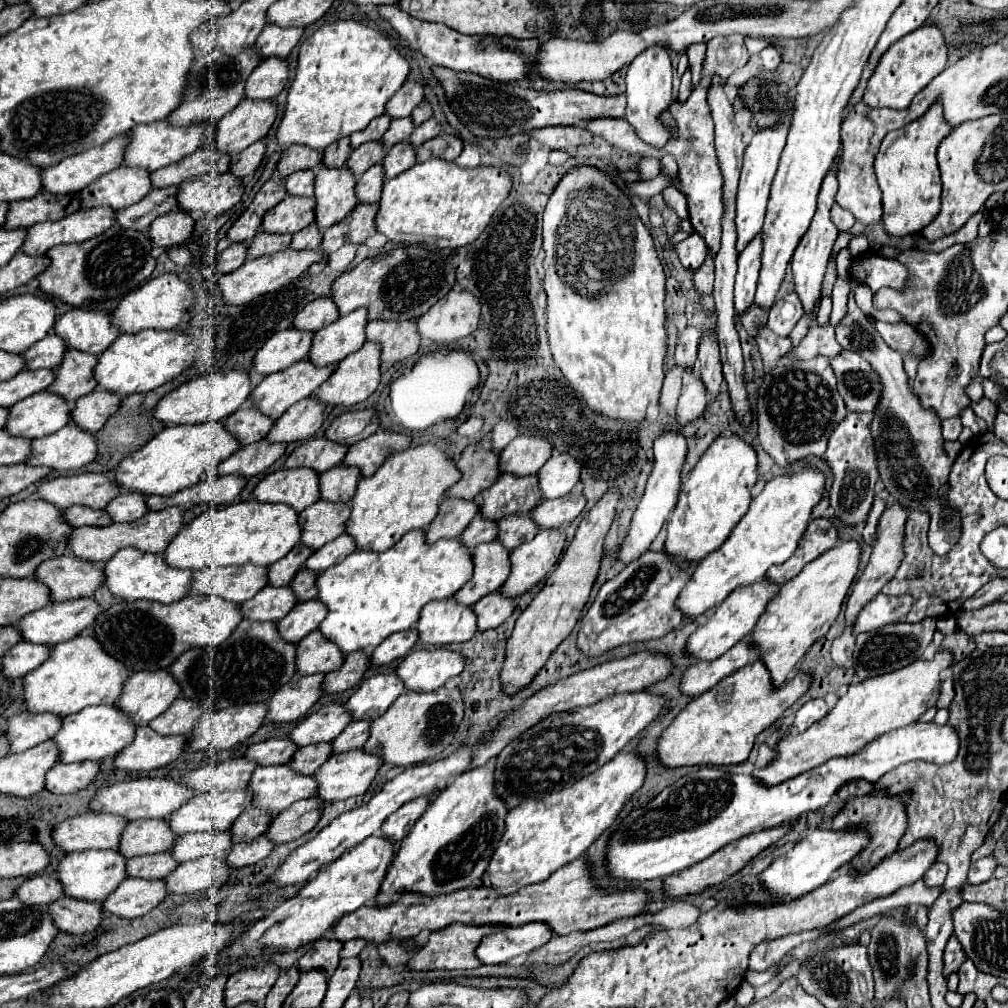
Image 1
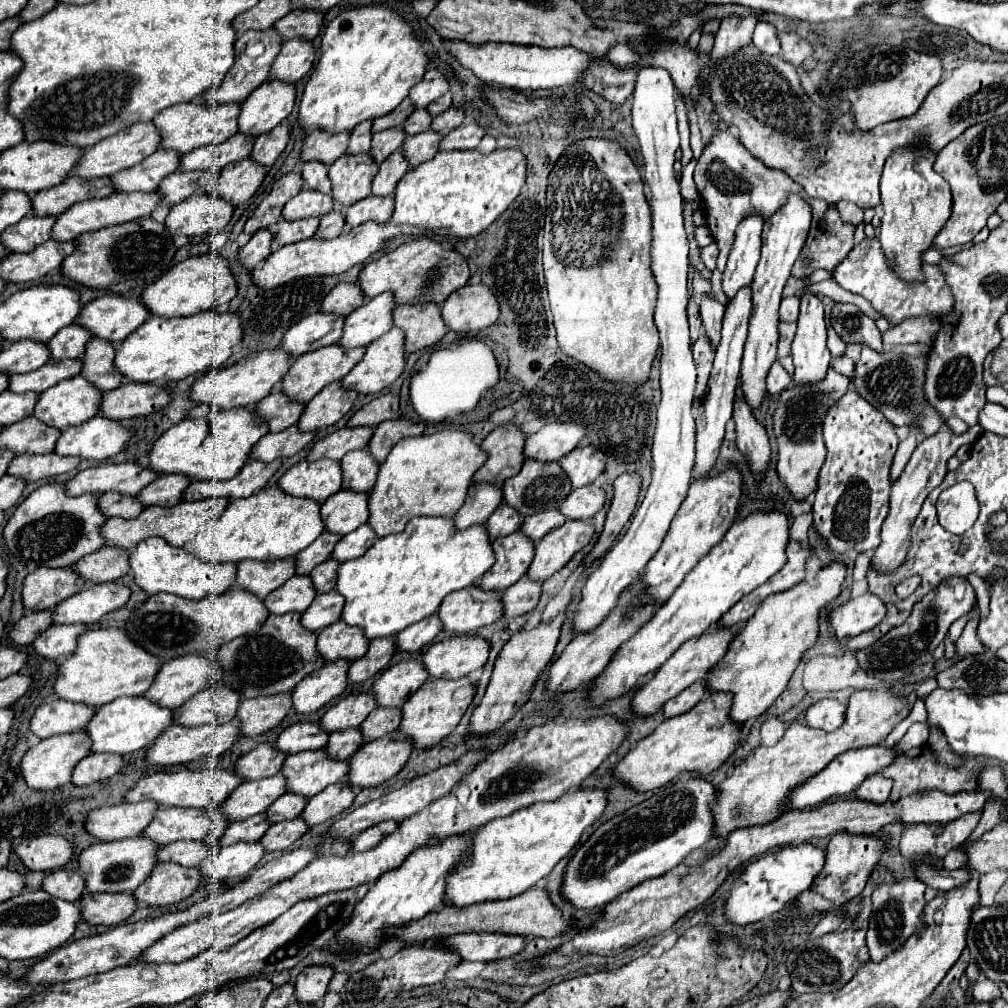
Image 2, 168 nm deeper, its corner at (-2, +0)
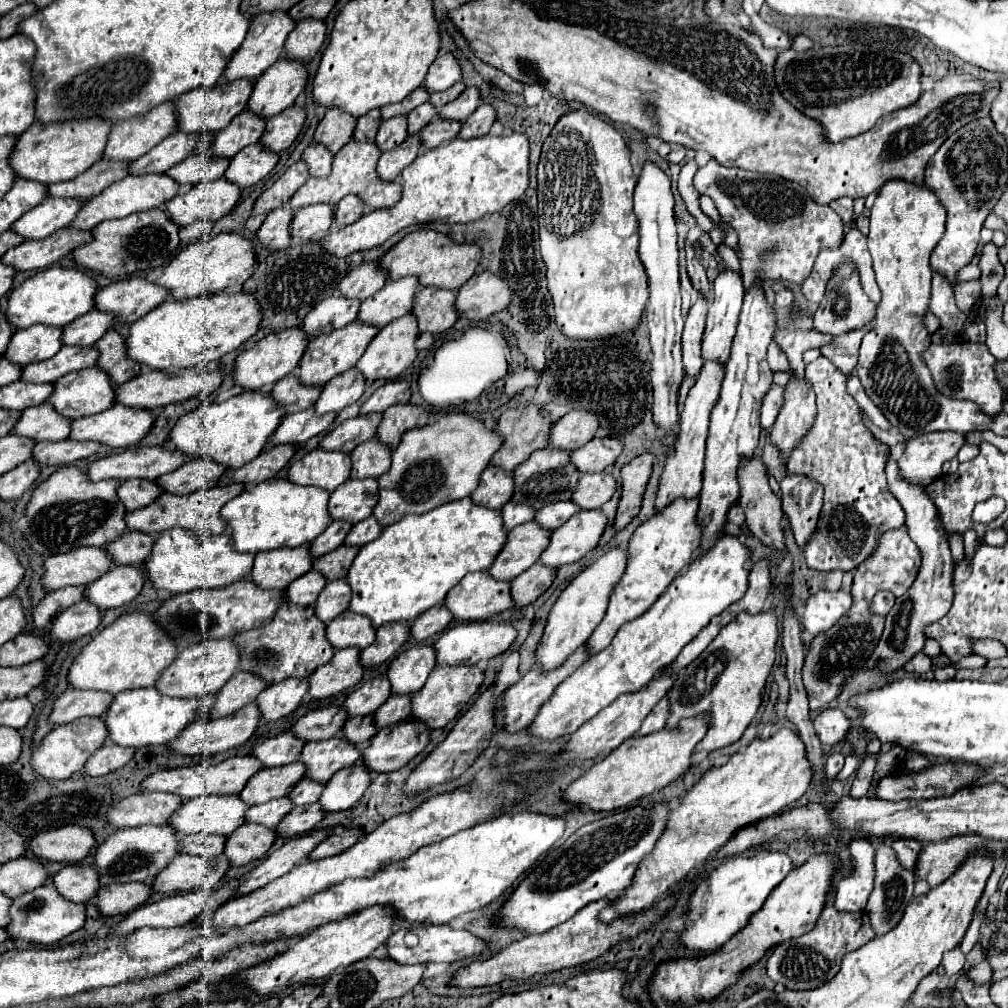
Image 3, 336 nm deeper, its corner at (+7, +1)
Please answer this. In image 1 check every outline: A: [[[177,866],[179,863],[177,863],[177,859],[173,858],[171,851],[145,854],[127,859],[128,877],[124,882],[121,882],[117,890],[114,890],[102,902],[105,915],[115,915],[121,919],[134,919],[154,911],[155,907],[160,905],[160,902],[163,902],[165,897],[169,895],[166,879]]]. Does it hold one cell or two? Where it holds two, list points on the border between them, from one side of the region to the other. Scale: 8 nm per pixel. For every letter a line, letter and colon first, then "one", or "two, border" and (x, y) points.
A: two, border (128, 877), (147, 878), (165, 879)

